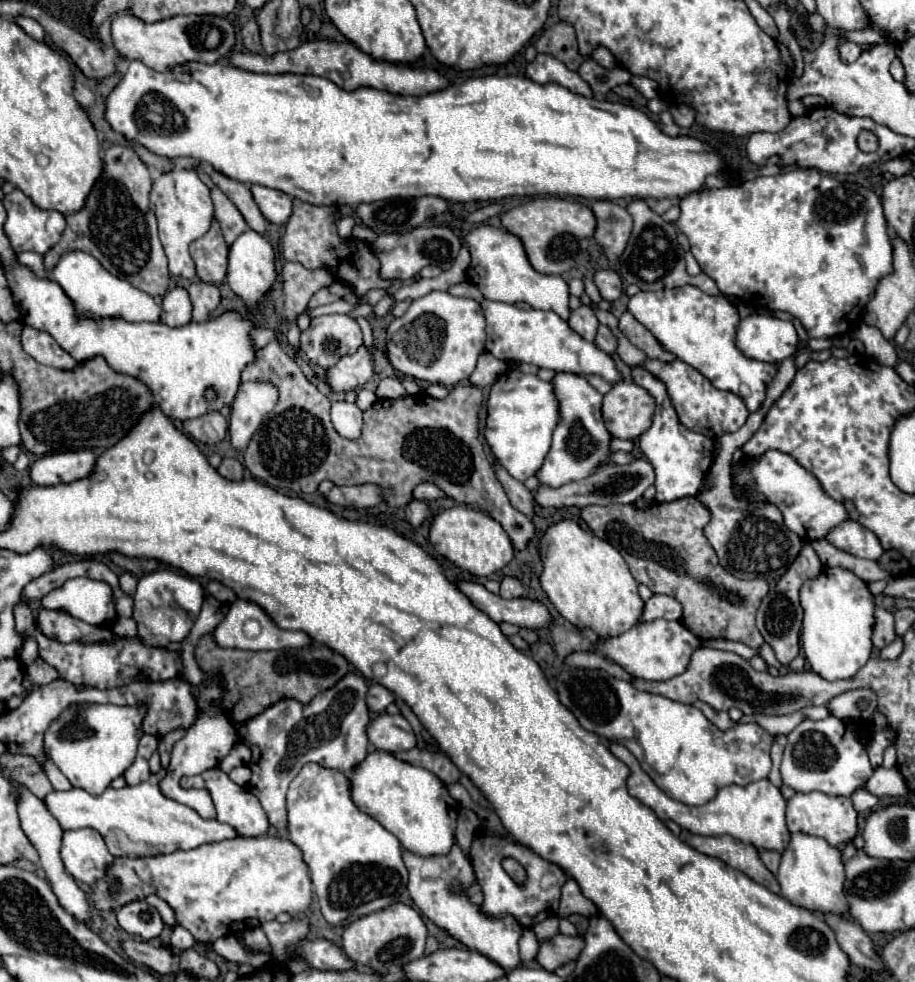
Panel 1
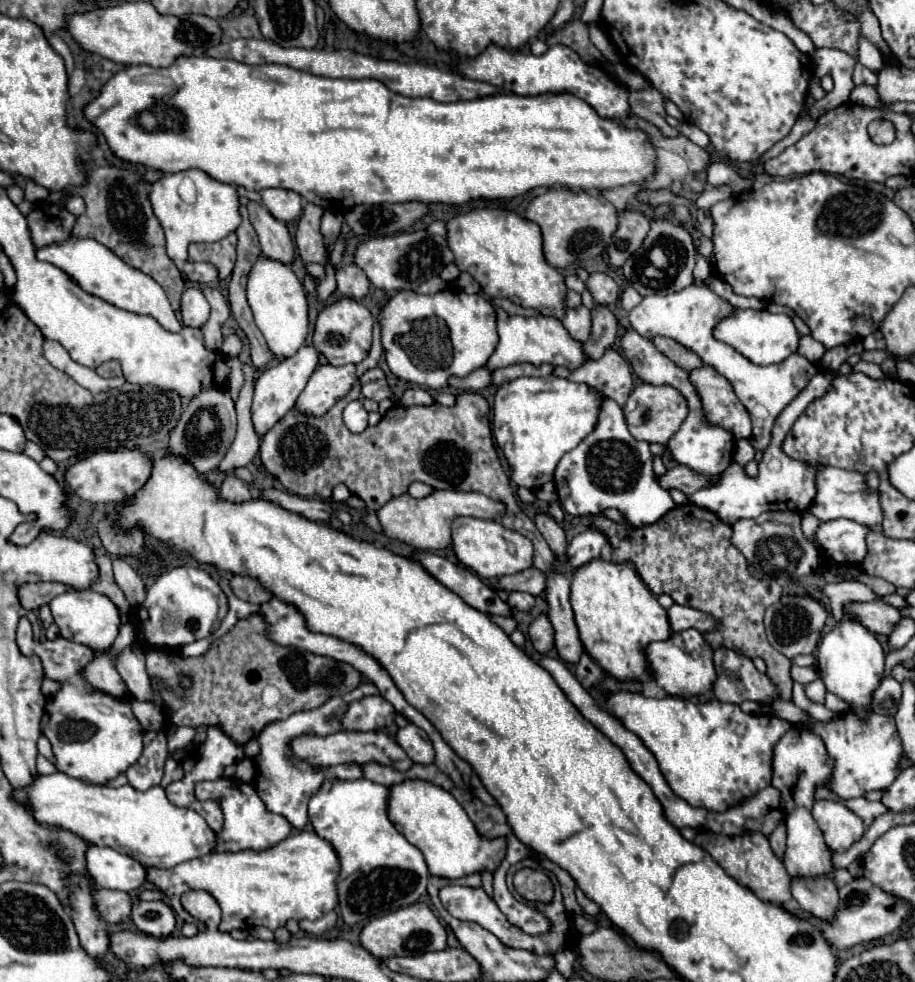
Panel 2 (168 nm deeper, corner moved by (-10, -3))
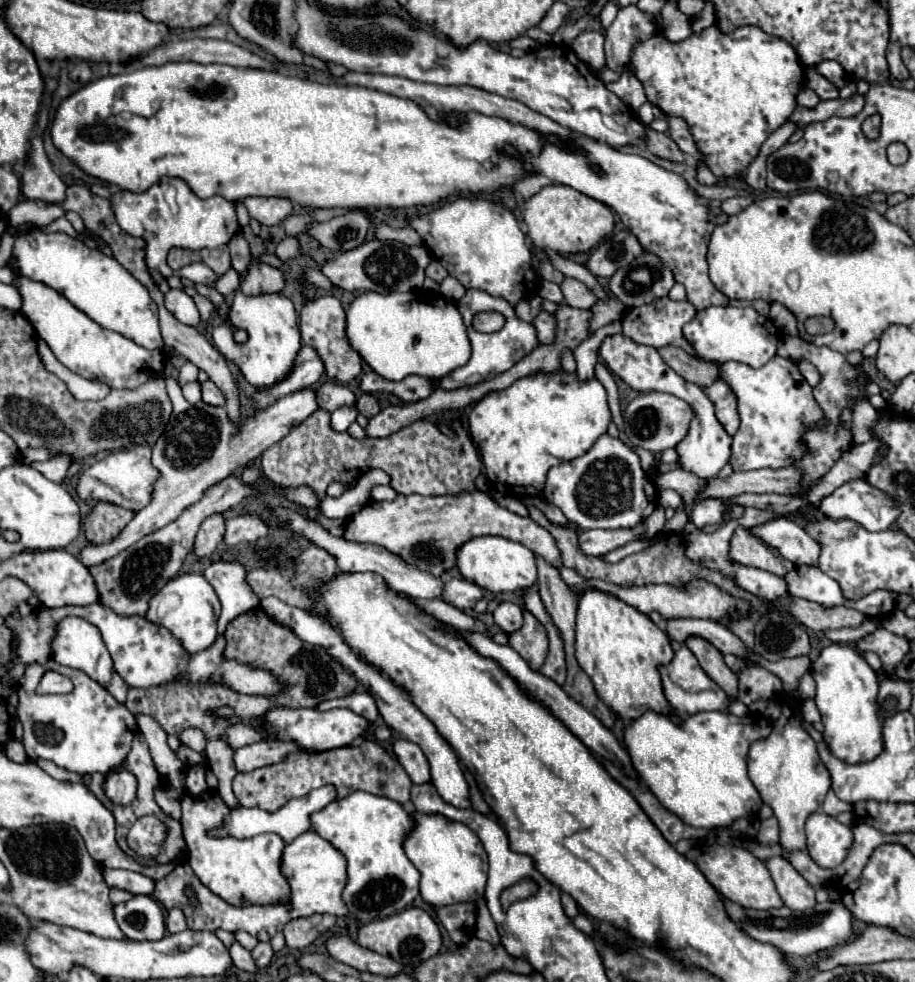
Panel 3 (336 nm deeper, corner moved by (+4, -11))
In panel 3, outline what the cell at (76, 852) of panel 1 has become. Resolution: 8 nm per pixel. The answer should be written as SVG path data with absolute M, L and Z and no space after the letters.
M104 869L104 879L110 887L118 887L118 889L126 889L134 895L144 893L144 895L152 895L154 891L154 879L136 873L136 871L124 871L124 869Z

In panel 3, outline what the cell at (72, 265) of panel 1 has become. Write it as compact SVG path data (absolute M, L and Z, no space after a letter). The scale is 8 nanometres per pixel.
M32 227L16 235L12 249L12 269L22 277L40 281L64 295L76 309L86 313L104 329L126 335L144 349L162 349L164 341L158 329L158 307L148 289L134 279L114 257L86 247L82 241L66 233L46 233Z

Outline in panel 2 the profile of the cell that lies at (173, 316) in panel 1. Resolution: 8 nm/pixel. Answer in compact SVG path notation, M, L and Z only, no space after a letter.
M188 287L180 303L182 323L188 327L202 327L208 321L210 305L198 287Z

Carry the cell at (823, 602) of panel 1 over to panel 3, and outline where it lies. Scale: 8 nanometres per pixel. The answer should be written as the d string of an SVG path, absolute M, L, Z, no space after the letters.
M832 643L822 649L820 657L812 665L812 677L816 681L816 707L824 723L824 741L830 751L844 763L868 763L874 761L884 749L882 725L884 721L876 709L878 677L876 671L848 645Z

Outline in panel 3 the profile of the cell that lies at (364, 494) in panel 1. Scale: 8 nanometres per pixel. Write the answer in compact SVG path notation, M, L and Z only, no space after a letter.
M246 513L238 517L226 519L226 533L224 533L224 543L234 547L238 543L250 543L256 541L258 537L266 537L270 527L258 513Z

